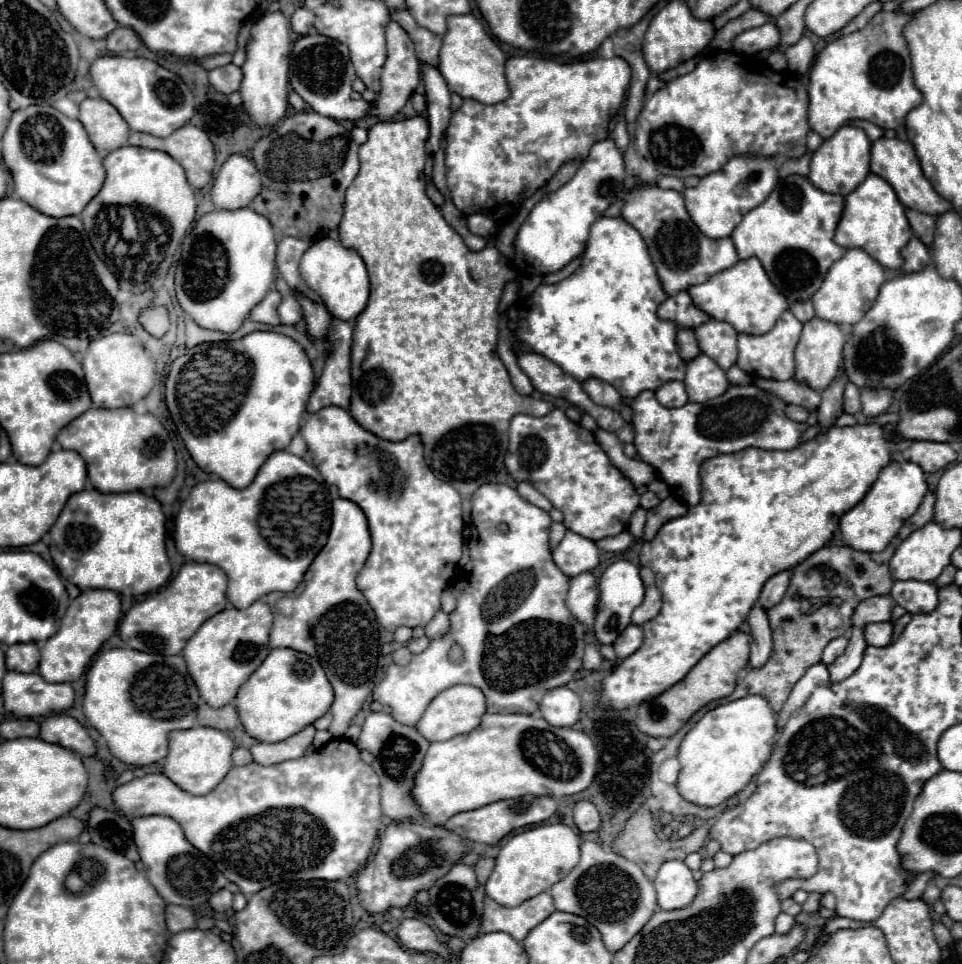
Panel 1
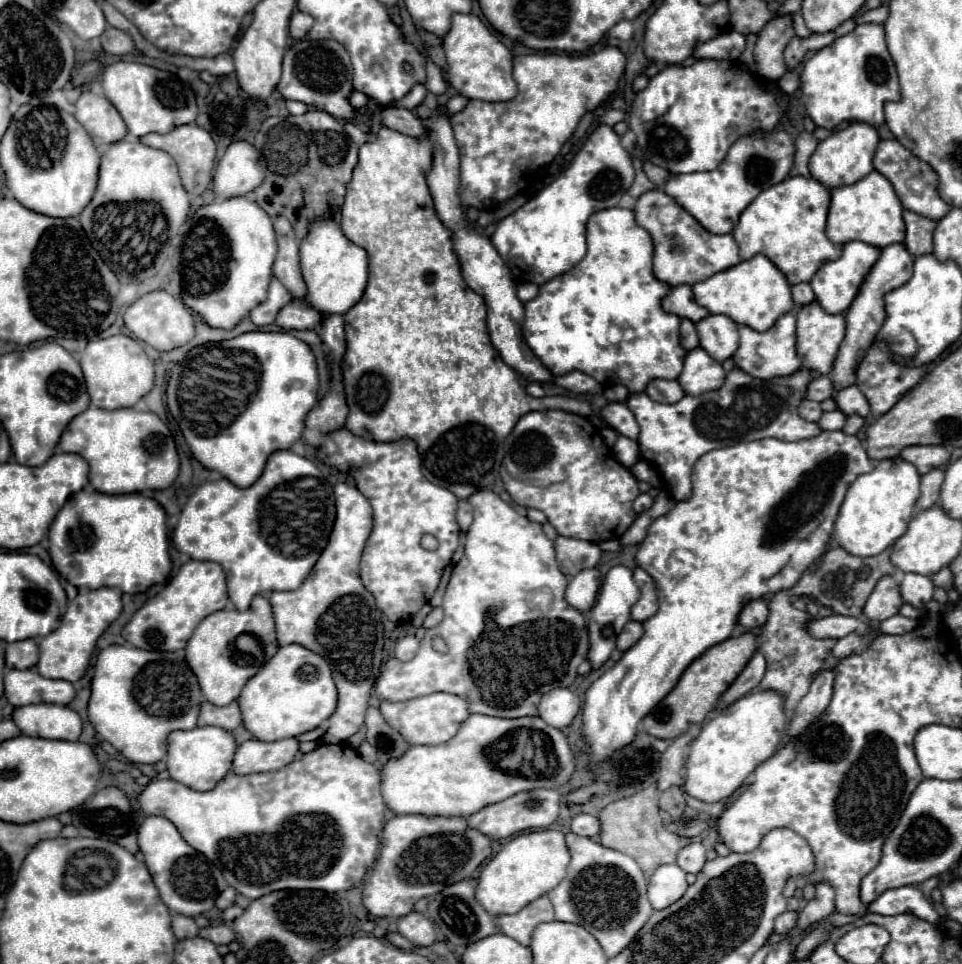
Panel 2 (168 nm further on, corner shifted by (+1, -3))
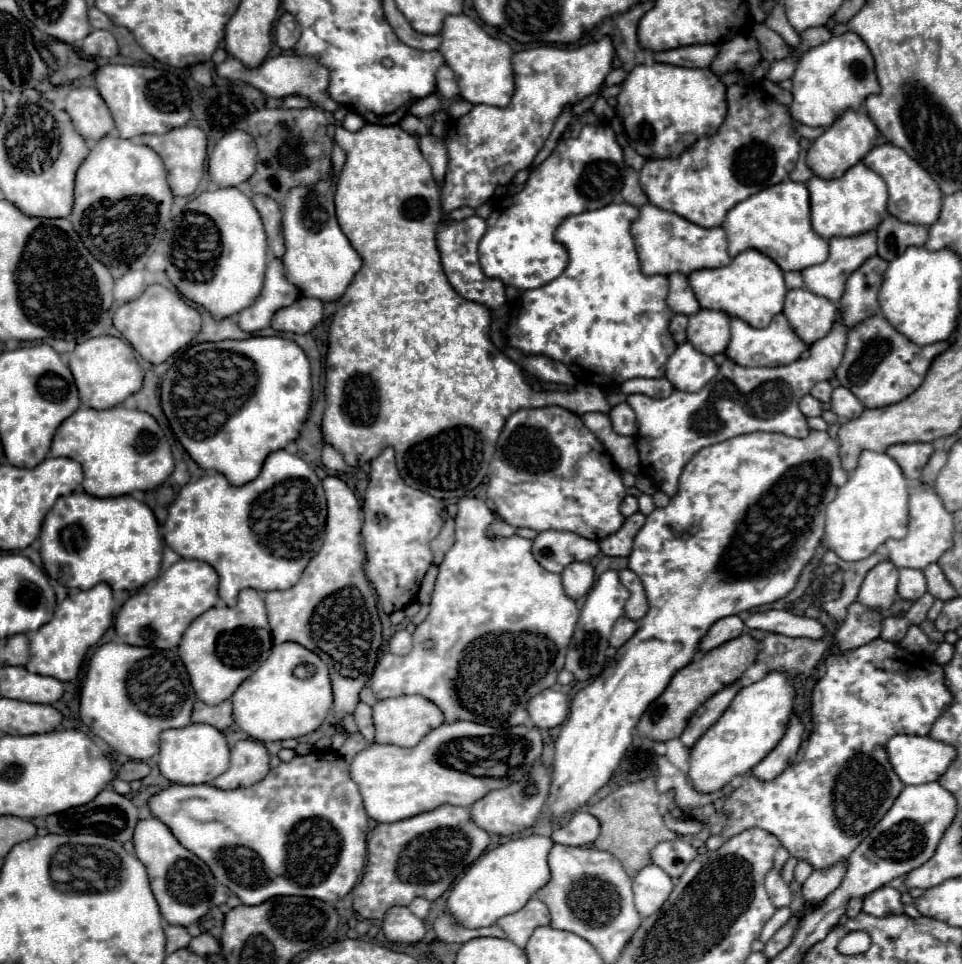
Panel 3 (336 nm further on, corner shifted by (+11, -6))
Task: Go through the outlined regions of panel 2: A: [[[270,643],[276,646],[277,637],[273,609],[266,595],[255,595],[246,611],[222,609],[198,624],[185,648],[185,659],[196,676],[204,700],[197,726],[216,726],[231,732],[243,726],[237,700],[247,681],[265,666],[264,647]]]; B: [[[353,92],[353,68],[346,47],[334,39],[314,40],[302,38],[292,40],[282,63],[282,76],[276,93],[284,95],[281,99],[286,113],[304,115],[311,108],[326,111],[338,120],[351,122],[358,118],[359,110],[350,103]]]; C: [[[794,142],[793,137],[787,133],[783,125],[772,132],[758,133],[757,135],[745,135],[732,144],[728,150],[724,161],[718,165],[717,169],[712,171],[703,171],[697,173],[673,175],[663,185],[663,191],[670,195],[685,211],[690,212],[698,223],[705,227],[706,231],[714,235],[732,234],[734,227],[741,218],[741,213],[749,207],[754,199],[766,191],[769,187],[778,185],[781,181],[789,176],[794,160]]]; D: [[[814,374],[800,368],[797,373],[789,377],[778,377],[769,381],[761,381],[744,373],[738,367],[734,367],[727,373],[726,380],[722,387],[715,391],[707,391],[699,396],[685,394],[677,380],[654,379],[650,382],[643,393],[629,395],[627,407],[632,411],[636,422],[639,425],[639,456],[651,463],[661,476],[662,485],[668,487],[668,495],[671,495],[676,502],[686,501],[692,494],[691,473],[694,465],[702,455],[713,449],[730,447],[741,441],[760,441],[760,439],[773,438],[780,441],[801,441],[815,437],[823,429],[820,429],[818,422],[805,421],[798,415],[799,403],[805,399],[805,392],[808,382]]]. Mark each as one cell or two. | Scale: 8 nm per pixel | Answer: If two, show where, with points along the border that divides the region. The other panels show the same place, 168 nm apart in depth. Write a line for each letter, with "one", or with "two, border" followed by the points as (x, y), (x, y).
A: two, border (204, 701), (209, 701), (218, 706), (236, 701)
B: two, border (283, 101), (285, 99), (299, 100), (311, 107)
C: one
D: two, border (644, 392), (653, 400), (664, 403), (673, 403), (685, 396)

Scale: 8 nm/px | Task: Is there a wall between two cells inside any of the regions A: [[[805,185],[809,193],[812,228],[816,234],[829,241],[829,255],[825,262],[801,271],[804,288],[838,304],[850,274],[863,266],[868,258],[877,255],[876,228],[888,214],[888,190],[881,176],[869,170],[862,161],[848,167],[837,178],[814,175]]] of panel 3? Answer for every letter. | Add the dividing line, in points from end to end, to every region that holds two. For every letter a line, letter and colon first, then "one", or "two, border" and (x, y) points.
A: two, border (875, 230), (863, 230), (857, 234), (836, 234), (829, 240)

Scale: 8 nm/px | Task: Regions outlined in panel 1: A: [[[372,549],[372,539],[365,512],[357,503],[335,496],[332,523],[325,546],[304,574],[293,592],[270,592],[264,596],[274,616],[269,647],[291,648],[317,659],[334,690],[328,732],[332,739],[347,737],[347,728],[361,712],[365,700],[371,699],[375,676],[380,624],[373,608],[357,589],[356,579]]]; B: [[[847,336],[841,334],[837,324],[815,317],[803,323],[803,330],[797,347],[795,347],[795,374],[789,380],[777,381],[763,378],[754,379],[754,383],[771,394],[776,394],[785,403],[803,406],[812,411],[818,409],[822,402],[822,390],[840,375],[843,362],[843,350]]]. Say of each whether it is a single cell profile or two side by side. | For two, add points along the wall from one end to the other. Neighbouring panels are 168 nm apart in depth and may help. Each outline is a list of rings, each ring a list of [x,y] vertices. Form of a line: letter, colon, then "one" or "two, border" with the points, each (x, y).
A: one
B: two, border (793, 377), (807, 384), (821, 391)

